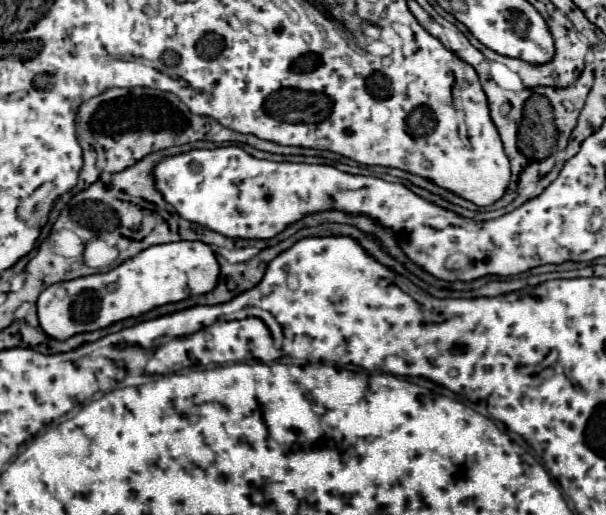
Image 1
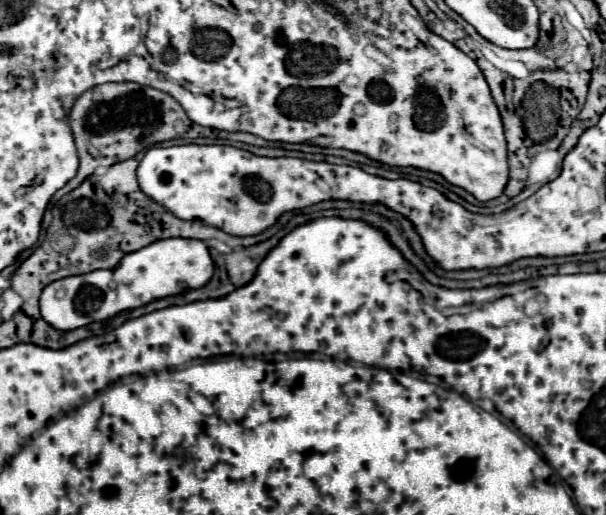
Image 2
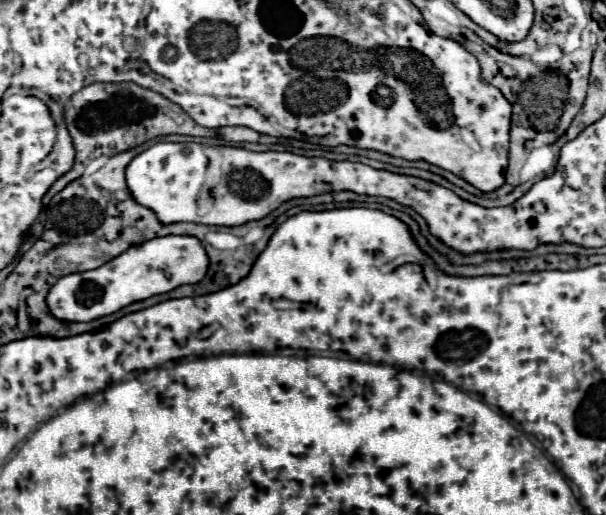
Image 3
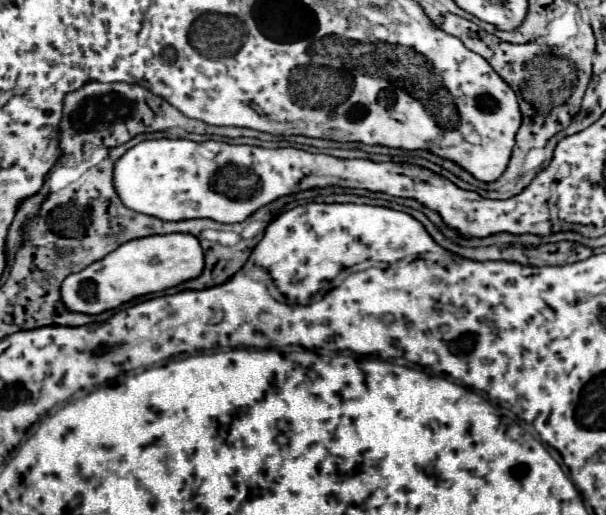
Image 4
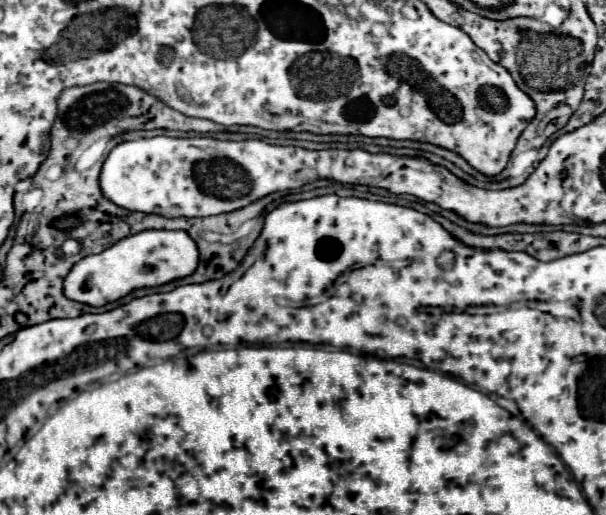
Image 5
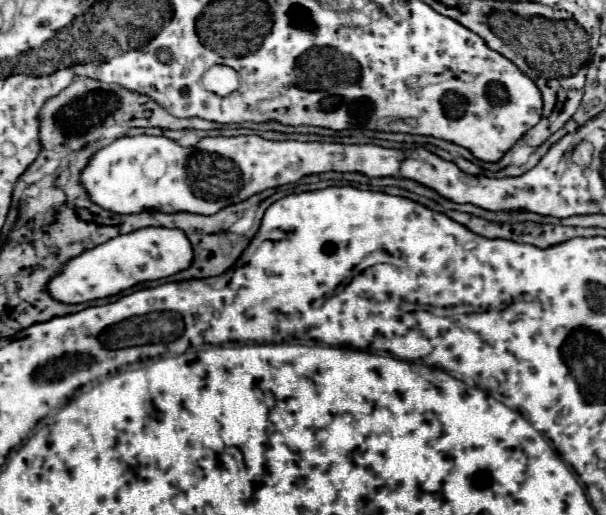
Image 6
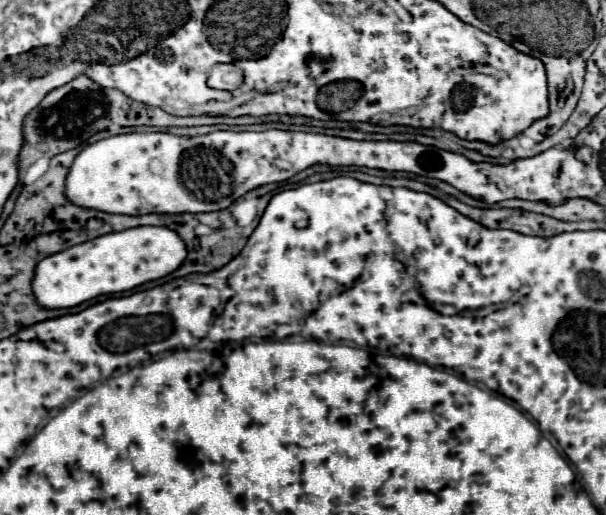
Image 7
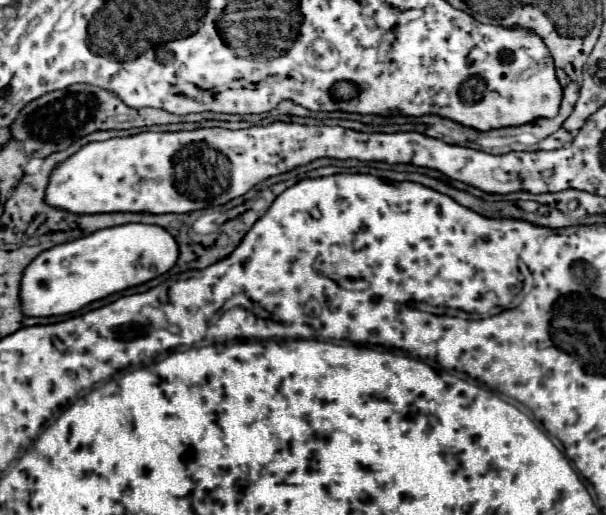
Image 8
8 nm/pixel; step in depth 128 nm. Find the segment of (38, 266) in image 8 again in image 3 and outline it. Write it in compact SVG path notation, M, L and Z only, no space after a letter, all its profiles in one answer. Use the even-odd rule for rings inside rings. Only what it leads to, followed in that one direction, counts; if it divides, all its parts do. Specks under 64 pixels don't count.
M164 236L148 240L140 246L128 248L124 254L106 262L104 266L80 274L60 278L48 292L46 304L54 318L62 322L90 322L120 308L146 300L156 294L170 292L184 284L198 284L208 270L208 256L198 238L192 236Z

